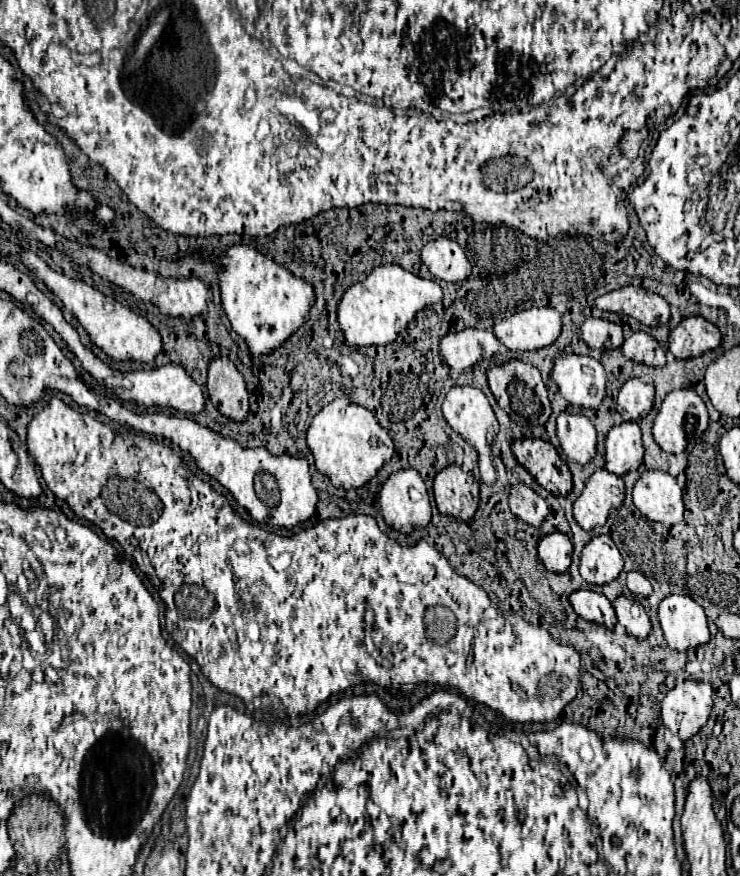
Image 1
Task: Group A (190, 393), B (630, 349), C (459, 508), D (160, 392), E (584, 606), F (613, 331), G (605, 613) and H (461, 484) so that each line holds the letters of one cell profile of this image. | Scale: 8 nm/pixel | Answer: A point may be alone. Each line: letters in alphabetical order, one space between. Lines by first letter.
A D
B
C H
E G
F

